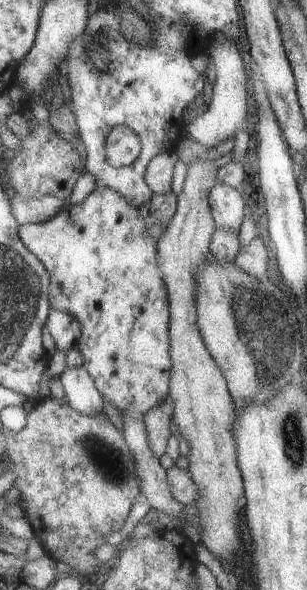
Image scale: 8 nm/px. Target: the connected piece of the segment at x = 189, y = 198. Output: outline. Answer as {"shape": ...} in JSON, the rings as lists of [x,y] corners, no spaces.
{"shape":[[[197,161],[187,167],[178,208],[165,233],[158,239],[158,262],[166,279],[170,299],[171,357],[174,363],[170,379],[170,395],[175,402],[174,423],[190,447],[190,466],[195,483],[200,487],[197,507],[203,526],[200,541],[222,564],[225,571],[233,566],[233,553],[239,545],[239,499],[245,497],[246,483],[238,462],[235,426],[238,413],[229,391],[224,371],[211,355],[198,326],[196,306],[197,280],[200,268],[211,257],[210,245],[216,221],[209,196],[216,184],[213,161]]]}

